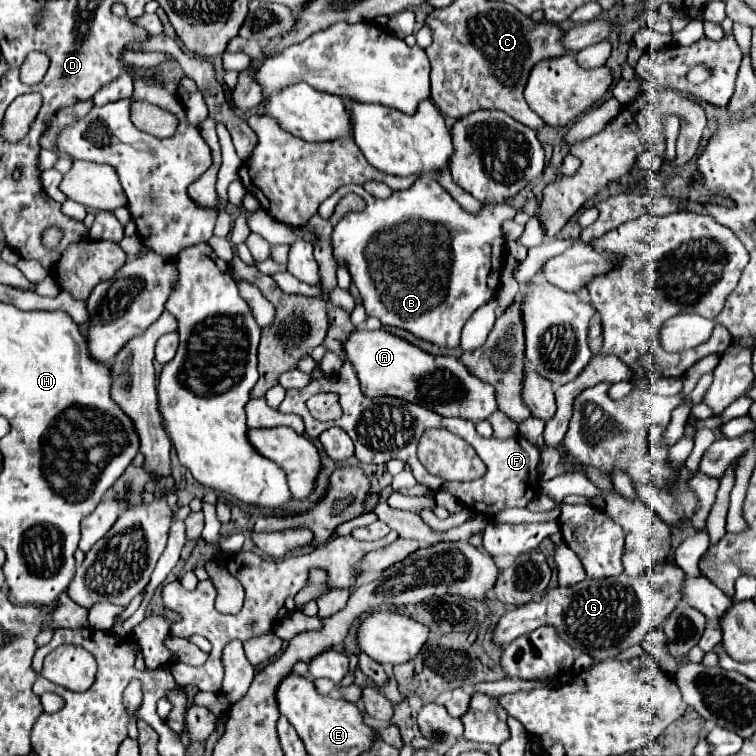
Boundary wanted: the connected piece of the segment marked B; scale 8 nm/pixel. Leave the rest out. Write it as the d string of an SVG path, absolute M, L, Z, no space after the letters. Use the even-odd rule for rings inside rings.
M420 176L408 190L394 192L386 200L370 196L356 184L342 186L320 204L318 214L322 218L330 218L338 200L346 196L346 192L362 196L366 200L366 208L362 212L348 212L340 218L332 232L332 246L336 262L344 260L350 266L350 276L360 290L366 314L376 316L382 326L404 328L416 338L428 340L440 348L456 348L460 344L460 332L466 320L496 296L506 252L502 224L512 220L518 210L512 204L502 202L484 204L478 212L468 212L458 206L458 202L454 202L432 176ZM494 244L502 244L502 250L496 252Z

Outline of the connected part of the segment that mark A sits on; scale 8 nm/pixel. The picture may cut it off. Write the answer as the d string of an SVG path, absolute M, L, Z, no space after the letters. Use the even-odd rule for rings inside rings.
M356 328L342 340L342 348L346 360L358 372L364 396L402 398L406 402L434 410L440 416L458 416L472 422L486 420L496 410L494 388L490 384L474 380L458 358L430 356L384 330L370 332Z

